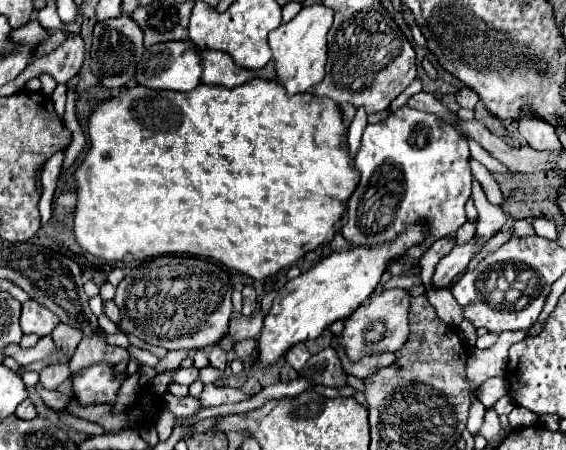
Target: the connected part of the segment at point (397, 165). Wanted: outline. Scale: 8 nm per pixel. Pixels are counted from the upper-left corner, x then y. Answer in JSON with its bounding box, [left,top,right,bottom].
[341,108,471,262]

